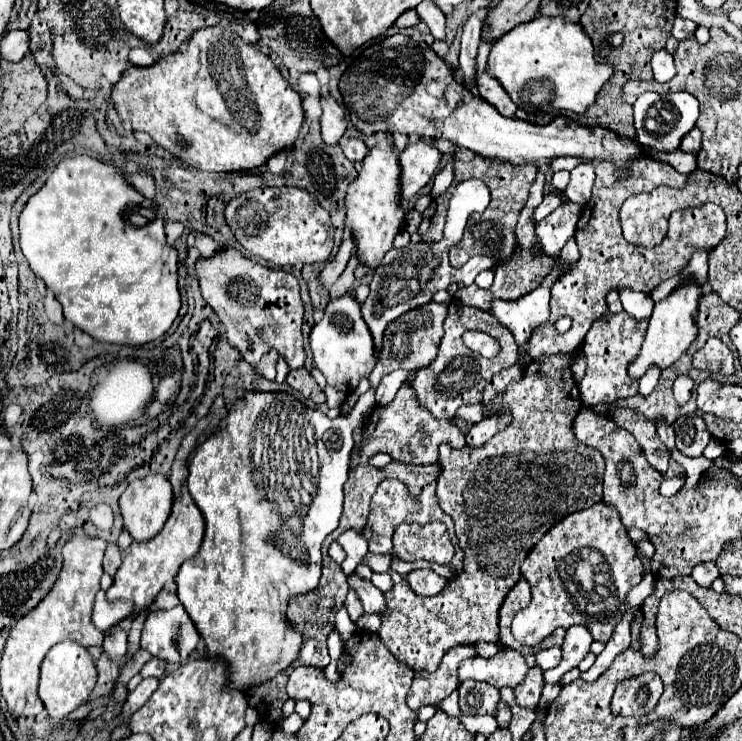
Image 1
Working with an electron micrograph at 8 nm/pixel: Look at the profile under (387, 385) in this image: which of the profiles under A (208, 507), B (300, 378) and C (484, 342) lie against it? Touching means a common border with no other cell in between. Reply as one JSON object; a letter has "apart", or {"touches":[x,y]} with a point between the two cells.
{"A":{"touches":[375,398]},"B":"apart","C":"apart"}

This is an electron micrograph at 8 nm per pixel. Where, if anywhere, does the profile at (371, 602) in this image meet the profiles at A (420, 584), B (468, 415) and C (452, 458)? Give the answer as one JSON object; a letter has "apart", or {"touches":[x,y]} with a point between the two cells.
{"A":"apart","B":"apart","C":{"touches":[384,602]}}

